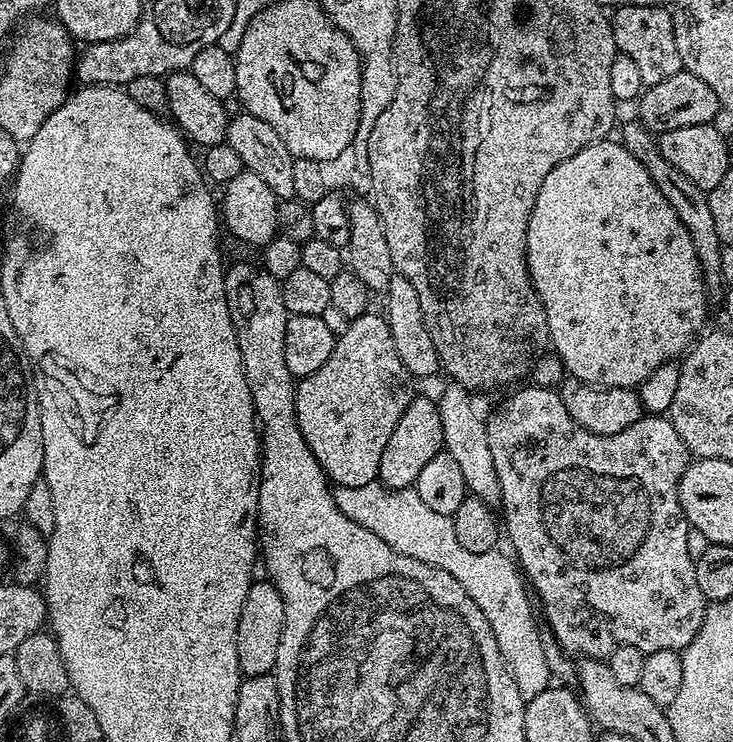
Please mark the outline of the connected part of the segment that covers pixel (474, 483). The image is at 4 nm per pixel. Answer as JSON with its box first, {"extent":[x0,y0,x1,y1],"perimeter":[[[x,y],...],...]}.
{"extent":[437,382,501,508],"perimeter":[[[455,382],[447,383],[446,386],[437,399],[437,408],[443,426],[443,449],[461,467],[462,478],[466,481],[469,493],[482,498],[493,508],[497,507],[501,500],[501,487],[498,486],[498,476],[494,470],[485,419],[478,416],[472,404],[469,389]]]}

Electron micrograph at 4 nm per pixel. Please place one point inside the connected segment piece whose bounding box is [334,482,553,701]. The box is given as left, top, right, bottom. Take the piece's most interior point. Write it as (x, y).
(397, 515)

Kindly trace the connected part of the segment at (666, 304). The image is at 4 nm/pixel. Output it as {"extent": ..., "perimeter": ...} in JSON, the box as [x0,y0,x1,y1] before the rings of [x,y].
{"extent":[526,139,710,389],"perimeter":[[[615,139],[599,140],[566,158],[566,162],[558,162],[550,174],[546,174],[546,182],[538,190],[538,198],[534,202],[534,210],[530,214],[530,222],[526,230],[526,254],[528,255],[528,273],[532,275],[532,285],[540,295],[542,306],[546,310],[548,323],[548,339],[551,351],[564,364],[568,376],[578,378],[587,384],[597,384],[600,388],[639,389],[640,384],[658,366],[683,357],[692,347],[694,341],[705,331],[704,323],[708,320],[708,299],[710,293],[704,286],[704,271],[700,269],[698,254],[694,254],[694,242],[690,242],[690,234],[686,234],[686,226],[678,222],[678,214],[674,214],[674,206],[662,198],[662,190],[654,186],[654,178],[646,174],[646,166],[630,154]]]}

